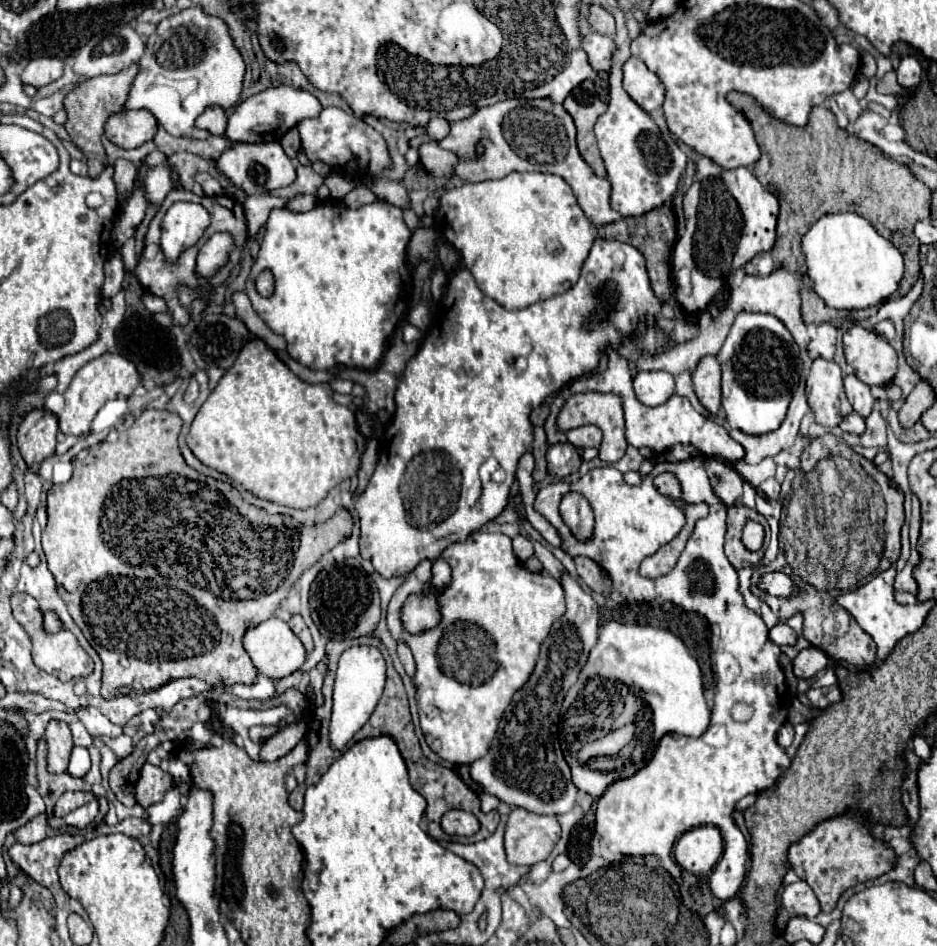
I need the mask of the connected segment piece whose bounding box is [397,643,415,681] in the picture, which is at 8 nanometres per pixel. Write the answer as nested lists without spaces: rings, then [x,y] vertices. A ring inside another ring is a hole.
[[[399,643],[399,645],[397,645],[397,653],[399,653],[399,659],[401,659],[401,663],[403,663],[403,667],[405,667],[409,679],[413,681],[413,677],[415,677],[415,661],[413,661],[411,649],[409,649],[405,643]]]

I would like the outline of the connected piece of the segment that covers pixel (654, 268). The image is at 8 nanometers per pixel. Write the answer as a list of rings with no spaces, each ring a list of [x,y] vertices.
[[[661,205],[659,209],[653,209],[641,217],[625,217],[617,223],[609,223],[599,227],[599,235],[605,239],[615,239],[615,241],[623,241],[633,245],[635,249],[639,249],[645,257],[645,265],[647,265],[647,273],[651,279],[651,287],[657,295],[657,299],[661,303],[667,303],[669,297],[673,295],[673,281],[671,281],[671,269],[669,269],[669,261],[671,261],[671,251],[677,239],[677,221],[675,215],[671,211],[669,205]]]

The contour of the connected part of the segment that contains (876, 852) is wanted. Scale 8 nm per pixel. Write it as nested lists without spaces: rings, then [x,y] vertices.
[[[849,811],[841,817],[823,821],[801,841],[789,847],[791,869],[797,873],[801,881],[805,881],[813,889],[821,905],[821,911],[825,913],[831,913],[835,909],[839,897],[849,887],[881,877],[883,873],[895,867],[895,861],[897,861],[895,853],[887,849],[881,841],[873,839],[873,835],[869,833],[869,825],[865,823],[859,811]]]

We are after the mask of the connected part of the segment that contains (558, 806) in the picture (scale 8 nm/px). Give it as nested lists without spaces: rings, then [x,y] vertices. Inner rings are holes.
[[[567,571],[561,573],[559,581],[565,591],[567,611],[553,623],[549,637],[541,645],[541,653],[529,681],[515,693],[513,701],[505,709],[489,753],[469,765],[471,779],[483,793],[543,815],[561,815],[575,805],[577,787],[571,783],[555,727],[559,723],[561,701],[577,681],[589,651],[597,643],[595,625],[599,621],[599,605],[591,593],[587,593]]]

